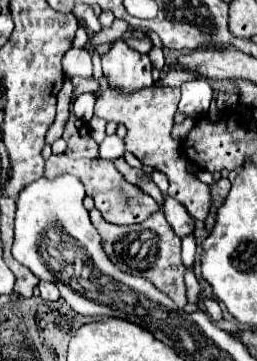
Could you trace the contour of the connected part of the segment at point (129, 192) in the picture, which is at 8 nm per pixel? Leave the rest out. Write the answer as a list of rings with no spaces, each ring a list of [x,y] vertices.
[[[52,154],[46,160],[46,170],[44,176],[58,176],[58,174],[72,174],[76,178],[80,178],[80,182],[86,188],[86,194],[94,198],[96,208],[102,212],[102,216],[112,222],[112,224],[140,224],[144,220],[148,220],[154,212],[160,210],[158,202],[148,196],[146,192],[142,192],[136,184],[130,184],[116,168],[110,160],[102,160],[102,158],[80,158],[80,160],[72,160],[66,154]]]

